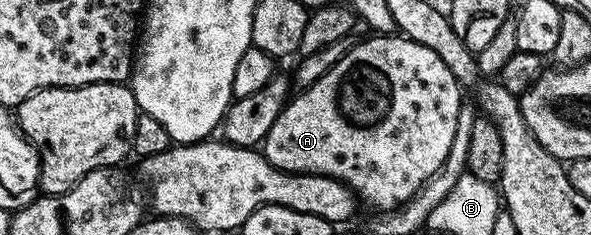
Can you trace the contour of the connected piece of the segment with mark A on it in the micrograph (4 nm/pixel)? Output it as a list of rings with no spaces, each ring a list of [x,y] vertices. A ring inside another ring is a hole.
[[[374,34],[369,38],[371,40],[366,40],[363,44],[355,43],[350,52],[344,54],[344,58],[340,58],[340,62],[336,62],[336,66],[332,66],[328,74],[324,74],[324,78],[317,80],[310,88],[301,89],[287,103],[280,118],[276,118],[272,130],[268,130],[264,141],[264,155],[270,165],[285,172],[310,172],[336,178],[341,184],[348,185],[361,203],[363,200],[364,203],[379,208],[377,210],[379,213],[390,214],[412,199],[414,193],[422,189],[422,186],[440,170],[440,166],[444,166],[444,158],[448,158],[448,150],[452,150],[452,138],[456,138],[458,115],[464,107],[463,89],[452,74],[452,70],[444,66],[436,50],[428,50],[428,46],[420,46],[420,42],[407,40],[401,34]]]

